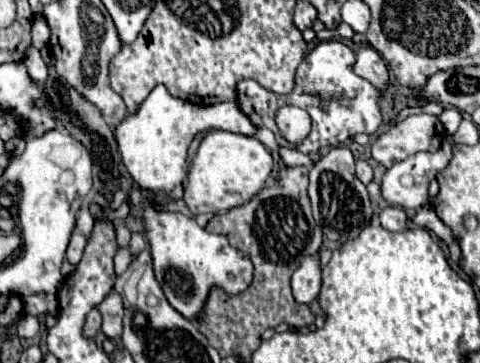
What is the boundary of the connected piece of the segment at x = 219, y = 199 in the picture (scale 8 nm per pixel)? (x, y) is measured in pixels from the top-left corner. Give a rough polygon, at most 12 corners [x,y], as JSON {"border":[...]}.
{"border":[[211,130],[183,182],[195,216],[263,188],[273,158],[257,138]]}

